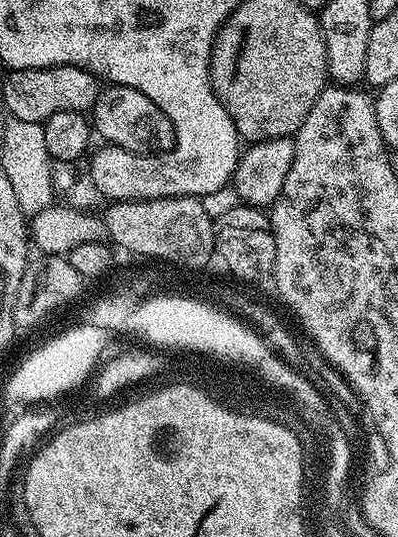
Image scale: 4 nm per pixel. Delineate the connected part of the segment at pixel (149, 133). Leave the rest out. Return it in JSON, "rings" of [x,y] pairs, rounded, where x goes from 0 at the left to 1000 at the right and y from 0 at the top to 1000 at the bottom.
{"rings":[[[269,160],[251,169],[234,203],[234,238],[261,253],[269,268],[291,268],[327,283],[367,283],[372,287],[420,287],[440,274],[440,236],[427,220],[397,201],[384,188],[364,182],[354,168],[334,168],[324,160]]]}

